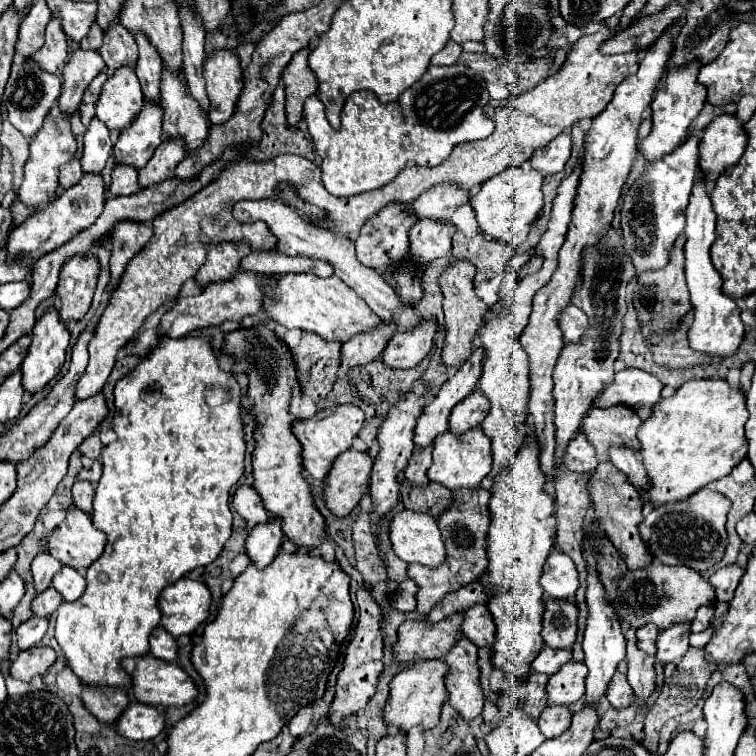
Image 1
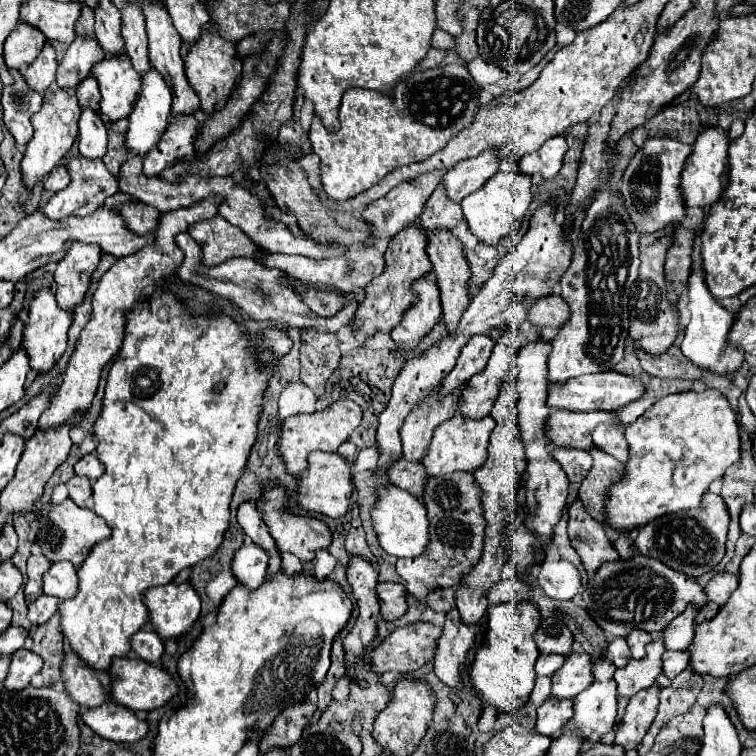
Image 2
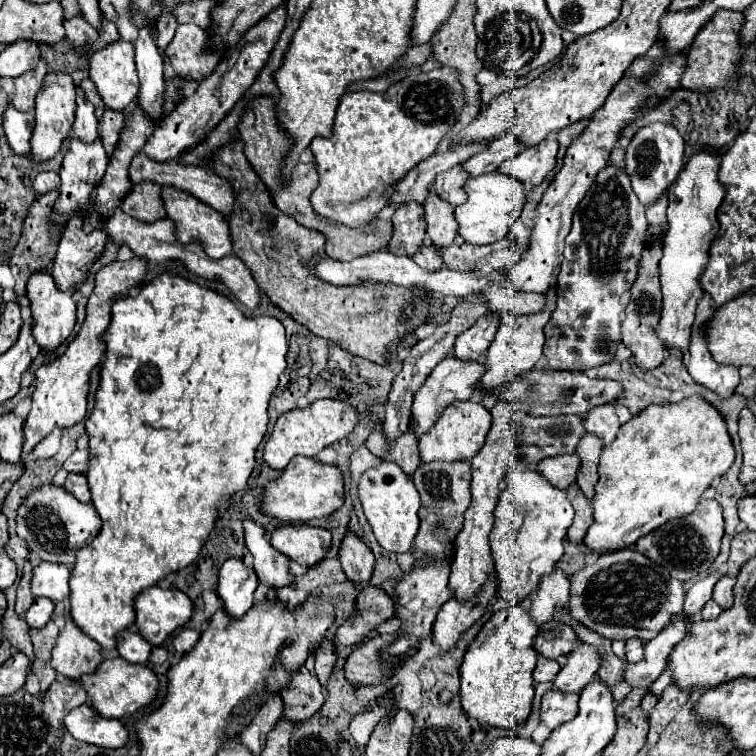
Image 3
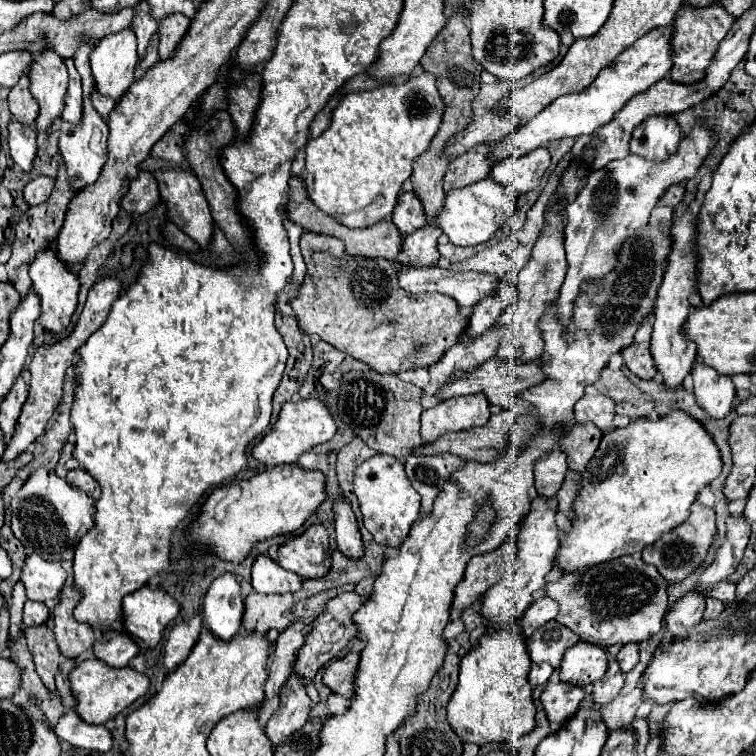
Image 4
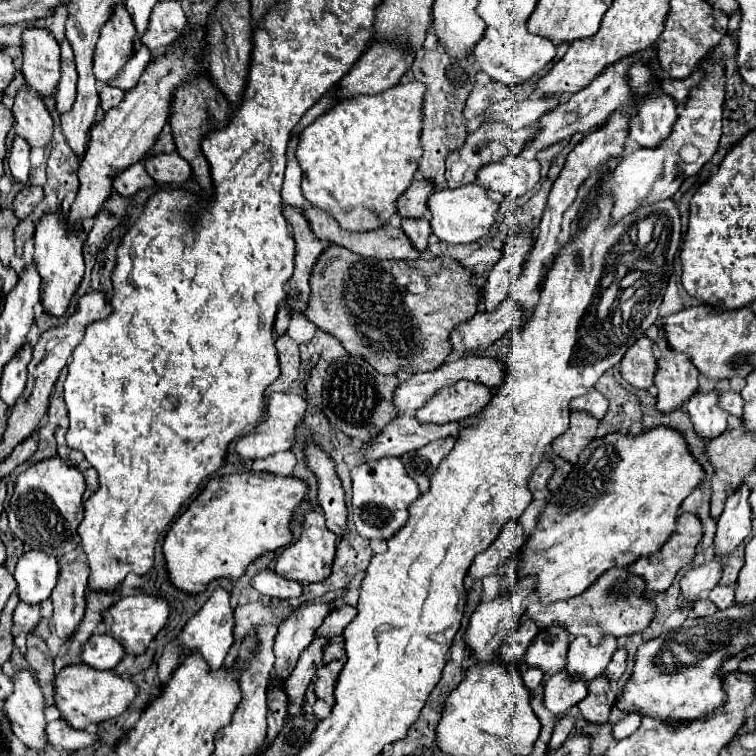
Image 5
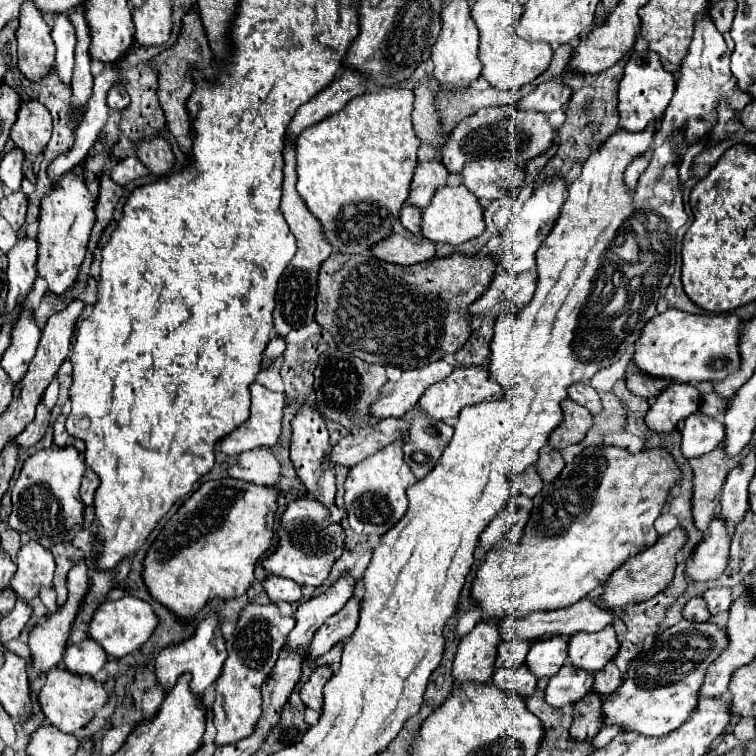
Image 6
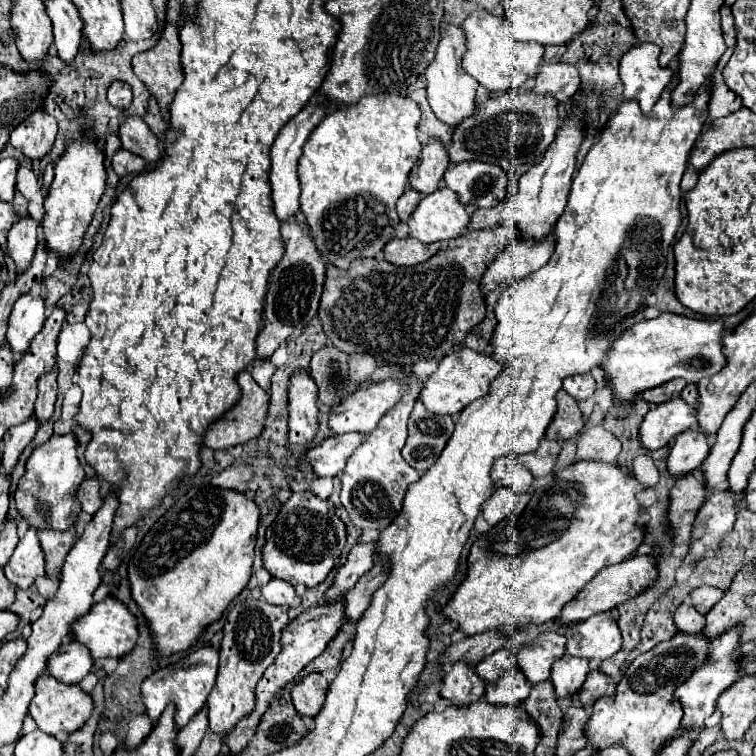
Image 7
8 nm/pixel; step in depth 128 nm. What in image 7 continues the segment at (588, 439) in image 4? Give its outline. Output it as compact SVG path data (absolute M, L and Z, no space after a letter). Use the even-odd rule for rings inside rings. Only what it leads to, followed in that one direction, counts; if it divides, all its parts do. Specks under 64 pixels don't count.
M560 390L556 394L556 400L558 400L558 412L556 412L552 424L548 426L546 438L562 444L566 440L576 438L584 430L584 416L582 416L578 402L572 396L568 396L566 392Z

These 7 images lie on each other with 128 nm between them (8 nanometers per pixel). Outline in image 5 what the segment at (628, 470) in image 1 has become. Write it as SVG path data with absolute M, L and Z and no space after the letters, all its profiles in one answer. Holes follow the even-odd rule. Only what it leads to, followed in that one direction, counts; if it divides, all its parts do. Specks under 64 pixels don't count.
M592 390L586 396L580 396L580 398L572 400L570 410L584 410L584 412L592 414L594 418L602 420L606 416L606 412L608 412L608 400L598 390Z

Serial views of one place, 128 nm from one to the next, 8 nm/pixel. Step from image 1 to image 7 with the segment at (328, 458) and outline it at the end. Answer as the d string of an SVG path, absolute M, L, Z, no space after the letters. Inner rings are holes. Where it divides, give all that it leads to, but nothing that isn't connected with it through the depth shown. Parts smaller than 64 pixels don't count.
M250 372L240 374L240 388L242 388L242 398L236 404L236 408L232 408L232 412L228 416L220 418L220 422L216 422L204 436L204 444L212 450L228 450L232 446L246 444L254 438L260 438L264 432L266 414L270 408L270 394L256 384L256 380L250 376Z

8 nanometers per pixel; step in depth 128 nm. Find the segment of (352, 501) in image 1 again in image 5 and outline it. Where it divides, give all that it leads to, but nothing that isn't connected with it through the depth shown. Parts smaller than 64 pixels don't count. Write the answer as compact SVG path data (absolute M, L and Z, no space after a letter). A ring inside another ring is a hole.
M242 472L222 478L212 478L188 510L172 524L164 540L164 558L172 584L188 594L198 594L214 578L240 578L246 566L258 556L288 546L292 542L294 514L308 496L308 484L294 476L274 476L268 472Z

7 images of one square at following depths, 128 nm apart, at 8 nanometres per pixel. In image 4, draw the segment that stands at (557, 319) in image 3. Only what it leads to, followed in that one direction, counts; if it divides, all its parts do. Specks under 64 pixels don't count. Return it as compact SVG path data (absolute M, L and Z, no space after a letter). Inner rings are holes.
M698 124L690 136L682 138L680 148L668 164L648 164L640 160L640 156L626 156L622 160L612 160L606 168L594 170L578 196L566 206L566 256L568 256L568 272L560 290L560 298L556 302L558 322L564 330L572 322L574 300L580 296L582 284L596 284L600 278L616 270L618 256L624 240L640 230L650 220L650 212L656 208L656 200L664 194L664 190L672 184L690 180L706 154L714 148L716 136L708 132L708 124Z

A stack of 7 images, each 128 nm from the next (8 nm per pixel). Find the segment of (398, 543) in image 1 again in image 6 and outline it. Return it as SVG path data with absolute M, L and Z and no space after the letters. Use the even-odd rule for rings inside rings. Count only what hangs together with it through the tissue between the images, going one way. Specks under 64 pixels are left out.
M390 444L388 448L368 456L360 464L350 468L346 478L344 504L348 510L348 522L356 534L386 534L408 510L406 490L416 482L410 468L402 460L402 444Z

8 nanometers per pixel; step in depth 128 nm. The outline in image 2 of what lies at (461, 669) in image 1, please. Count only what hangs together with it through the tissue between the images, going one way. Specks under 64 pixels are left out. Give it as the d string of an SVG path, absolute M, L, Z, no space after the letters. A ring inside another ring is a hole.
M456 608L446 614L444 632L438 640L436 656L434 656L434 672L436 676L450 688L462 688L462 666L466 662L468 650L474 646L476 626L466 626L460 620Z

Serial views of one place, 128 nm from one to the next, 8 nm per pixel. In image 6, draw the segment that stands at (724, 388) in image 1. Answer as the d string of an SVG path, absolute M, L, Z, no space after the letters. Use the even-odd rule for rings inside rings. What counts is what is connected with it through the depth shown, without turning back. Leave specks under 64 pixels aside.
M588 446L570 464L566 464L554 482L546 484L534 498L534 508L524 528L522 542L512 544L506 540L490 550L486 560L478 566L472 598L484 608L484 620L498 616L500 620L504 616L520 618L536 610L564 608L594 592L626 560L656 544L660 536L654 528L654 522L668 502L670 490L680 480L682 472L666 448L650 448L632 454L620 446Z

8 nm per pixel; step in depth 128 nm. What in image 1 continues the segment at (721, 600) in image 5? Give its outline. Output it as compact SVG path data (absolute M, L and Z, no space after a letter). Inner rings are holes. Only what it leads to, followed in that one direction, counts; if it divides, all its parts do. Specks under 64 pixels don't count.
M728 564L724 568L718 568L710 576L710 584L716 588L716 598L730 602L742 576L744 576L744 568L740 568L738 564Z

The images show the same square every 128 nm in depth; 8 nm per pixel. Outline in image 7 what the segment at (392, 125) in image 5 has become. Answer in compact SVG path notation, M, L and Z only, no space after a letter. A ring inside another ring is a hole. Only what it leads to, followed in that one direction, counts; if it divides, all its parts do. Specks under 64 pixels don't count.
M372 94L360 98L356 104L332 110L308 136L298 160L298 178L302 188L300 206L326 264L348 268L356 258L378 256L384 244L394 238L394 226L400 222L396 200L406 192L408 174L422 150L416 134L418 122L420 108L412 98L400 94Z

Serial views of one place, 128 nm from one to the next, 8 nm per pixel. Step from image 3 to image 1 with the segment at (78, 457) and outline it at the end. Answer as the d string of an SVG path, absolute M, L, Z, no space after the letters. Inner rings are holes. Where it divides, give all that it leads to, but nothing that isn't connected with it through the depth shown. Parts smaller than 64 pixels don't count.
M96 460L90 470L84 468L84 470L78 474L78 480L88 480L88 482L92 482L92 484L96 484L100 478L102 478L102 462L100 462L100 460Z

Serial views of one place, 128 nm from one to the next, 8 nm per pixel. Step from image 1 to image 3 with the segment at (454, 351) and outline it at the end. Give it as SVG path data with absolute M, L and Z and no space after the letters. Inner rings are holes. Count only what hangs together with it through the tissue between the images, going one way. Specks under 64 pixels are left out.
M434 192L432 196L428 196L428 200L424 202L424 218L426 218L426 232L434 244L434 248L438 248L440 252L444 248L448 248L456 234L458 234L458 224L454 218L454 208L450 204L444 204L444 200L440 200Z

